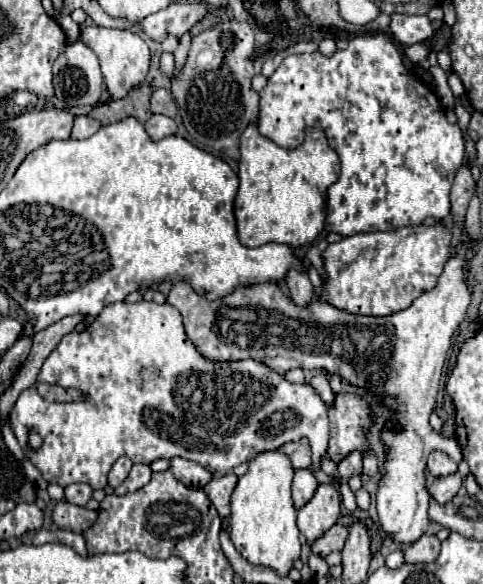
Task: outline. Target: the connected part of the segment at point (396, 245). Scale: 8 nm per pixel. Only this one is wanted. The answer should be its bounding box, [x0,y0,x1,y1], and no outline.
[323,225,451,315]

